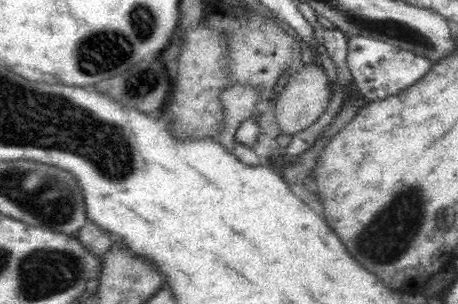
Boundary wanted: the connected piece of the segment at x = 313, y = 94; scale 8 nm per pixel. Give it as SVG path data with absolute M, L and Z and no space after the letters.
M310 59L288 79L275 105L276 122L283 135L295 136L319 120L330 102L329 77L319 60Z

